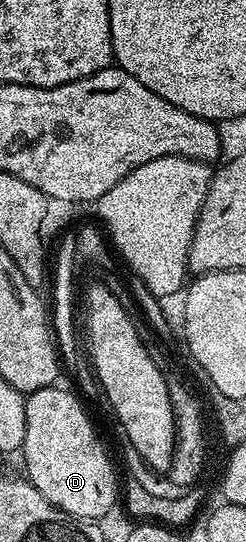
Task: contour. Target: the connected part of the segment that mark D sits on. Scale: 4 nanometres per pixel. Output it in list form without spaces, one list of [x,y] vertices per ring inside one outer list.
[[[58,387],[41,388],[26,396],[26,429],[20,449],[20,457],[26,463],[24,476],[61,512],[66,512],[77,520],[97,522],[110,507],[119,503],[120,476],[118,480],[113,466],[110,465],[109,454],[102,449],[102,444],[94,433],[94,424],[90,421],[85,406],[68,389]]]

